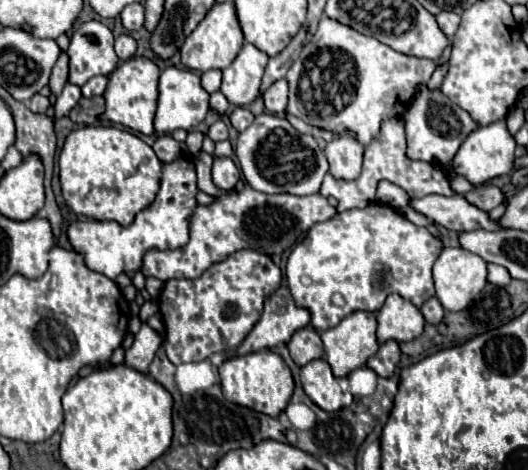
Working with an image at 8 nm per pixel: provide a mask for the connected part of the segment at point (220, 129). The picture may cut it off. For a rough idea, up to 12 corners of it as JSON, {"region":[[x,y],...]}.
{"region":[[215,122],[207,136],[213,142],[227,140],[229,130],[223,122]]}

